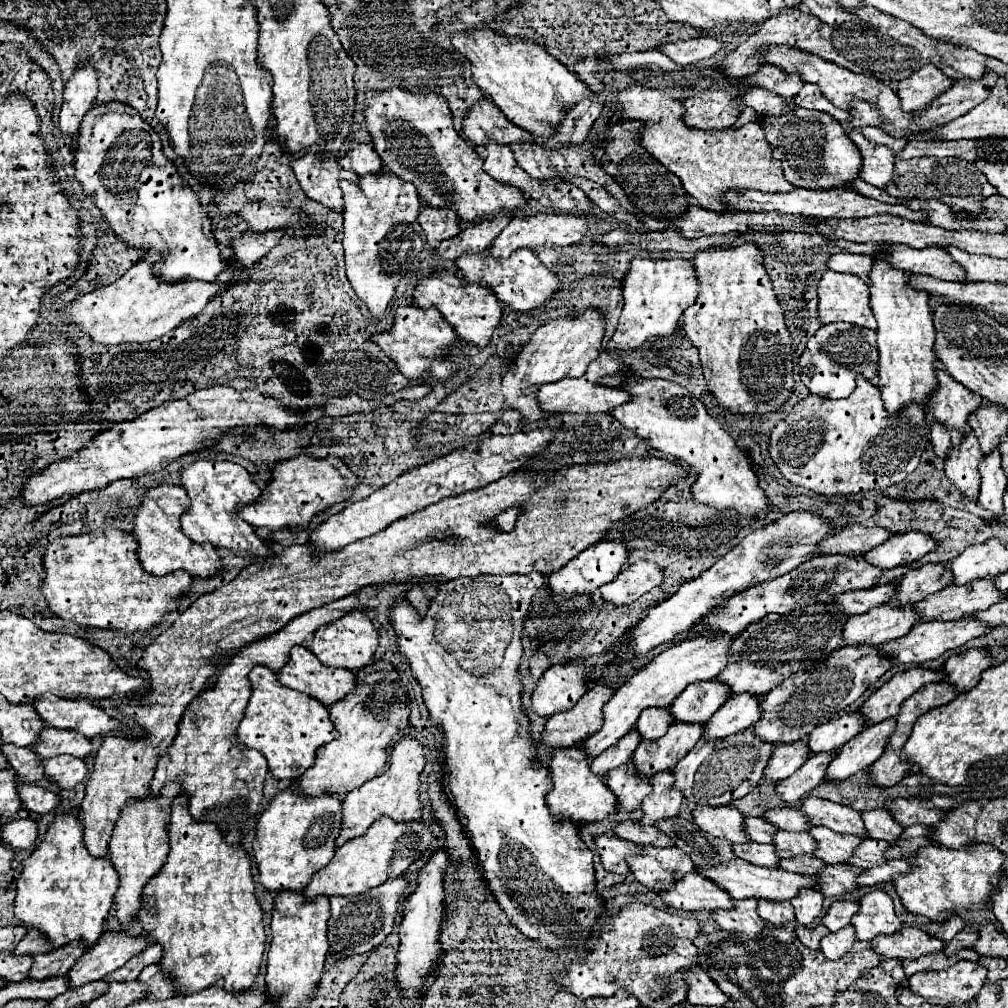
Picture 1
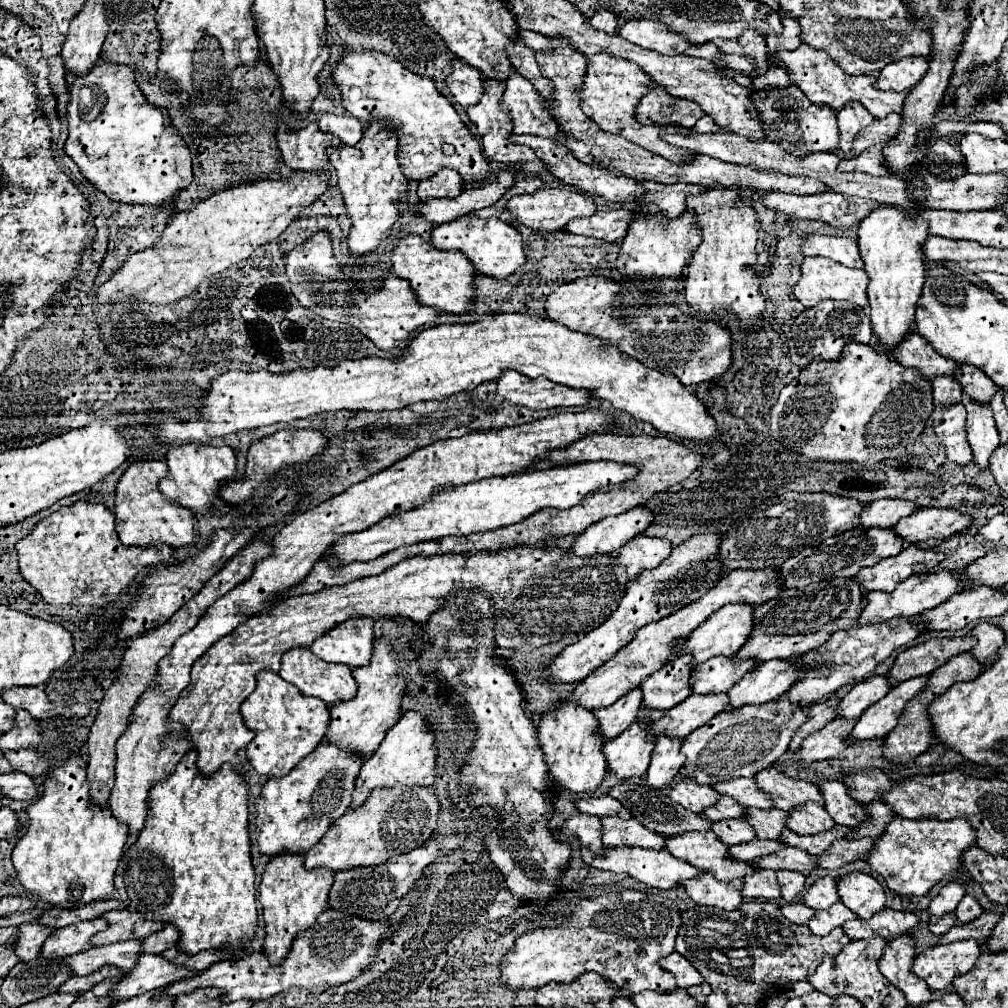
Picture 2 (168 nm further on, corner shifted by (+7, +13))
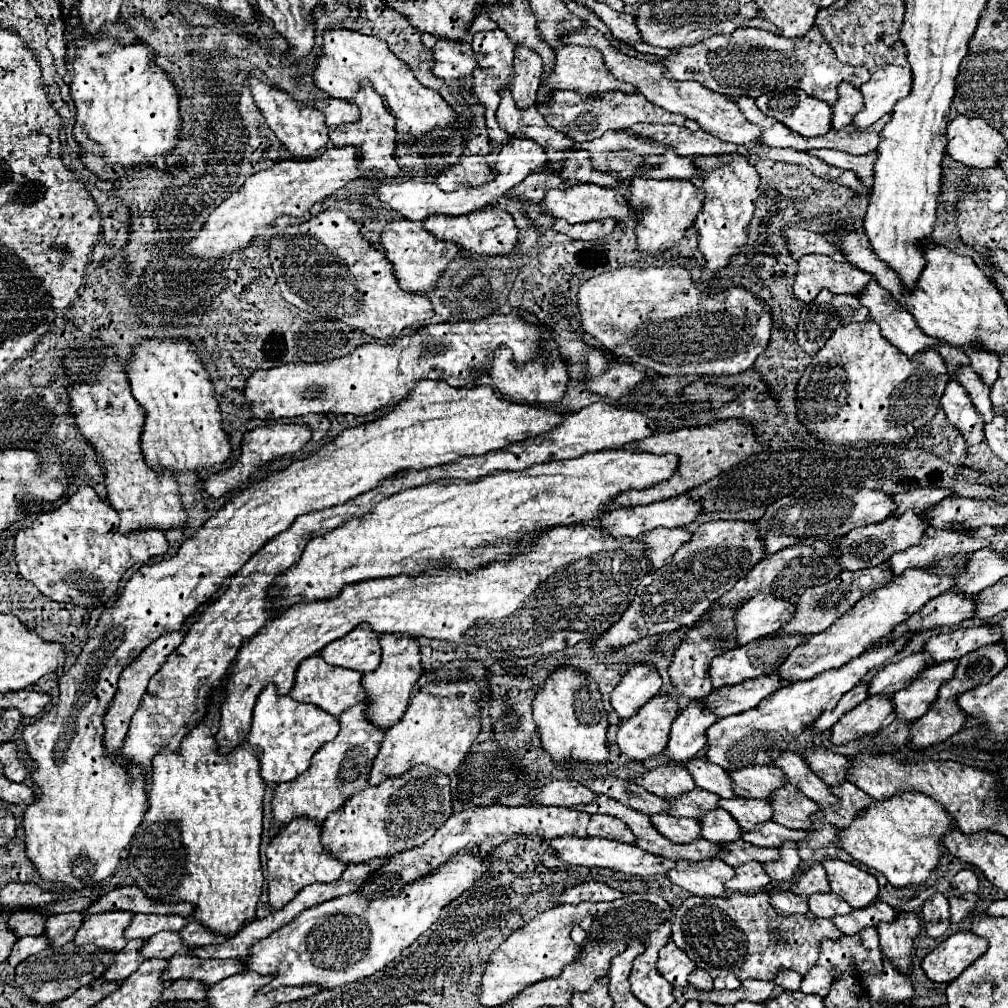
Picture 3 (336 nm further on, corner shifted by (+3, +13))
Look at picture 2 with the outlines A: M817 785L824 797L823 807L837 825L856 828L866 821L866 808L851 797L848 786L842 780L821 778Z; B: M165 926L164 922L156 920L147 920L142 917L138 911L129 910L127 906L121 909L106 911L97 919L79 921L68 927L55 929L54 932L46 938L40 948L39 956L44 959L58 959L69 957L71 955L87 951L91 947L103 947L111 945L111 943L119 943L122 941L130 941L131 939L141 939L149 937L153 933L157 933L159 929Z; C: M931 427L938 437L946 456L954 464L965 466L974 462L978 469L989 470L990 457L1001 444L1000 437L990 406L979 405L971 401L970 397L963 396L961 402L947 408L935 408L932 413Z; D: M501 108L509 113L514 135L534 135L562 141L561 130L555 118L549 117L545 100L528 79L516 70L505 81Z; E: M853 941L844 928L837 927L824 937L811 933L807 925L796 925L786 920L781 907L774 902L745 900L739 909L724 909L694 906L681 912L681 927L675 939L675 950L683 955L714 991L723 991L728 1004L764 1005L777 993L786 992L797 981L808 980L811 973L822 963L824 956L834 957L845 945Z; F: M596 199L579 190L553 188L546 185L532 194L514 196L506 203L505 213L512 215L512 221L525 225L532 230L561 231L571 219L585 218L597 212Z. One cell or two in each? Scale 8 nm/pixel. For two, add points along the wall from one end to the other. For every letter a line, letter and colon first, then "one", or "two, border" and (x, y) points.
A: one
B: two, border (99, 917), (107, 923), (107, 926), (90, 939), (91, 946)
C: two, border (961, 401), (966, 409), (965, 432), (973, 461)
D: one
E: one
F: one

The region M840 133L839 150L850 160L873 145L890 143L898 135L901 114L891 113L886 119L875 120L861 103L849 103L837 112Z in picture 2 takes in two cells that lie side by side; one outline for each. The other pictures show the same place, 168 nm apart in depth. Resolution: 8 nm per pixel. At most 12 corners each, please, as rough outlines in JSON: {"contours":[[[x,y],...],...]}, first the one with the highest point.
{"contours":[[[861,103],[837,112],[839,150],[853,158],[854,139],[875,119]],[[901,114],[875,120],[854,139],[853,156],[898,135]]]}

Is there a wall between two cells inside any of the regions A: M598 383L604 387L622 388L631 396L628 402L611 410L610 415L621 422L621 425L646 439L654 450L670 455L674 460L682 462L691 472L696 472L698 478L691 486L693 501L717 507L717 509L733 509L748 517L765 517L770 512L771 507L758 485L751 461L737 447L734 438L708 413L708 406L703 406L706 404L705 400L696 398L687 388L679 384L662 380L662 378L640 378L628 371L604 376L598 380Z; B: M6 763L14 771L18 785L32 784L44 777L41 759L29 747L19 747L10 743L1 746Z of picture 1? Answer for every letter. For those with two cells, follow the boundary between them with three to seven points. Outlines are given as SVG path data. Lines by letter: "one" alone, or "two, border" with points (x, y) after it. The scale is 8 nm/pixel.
A: one
B: one

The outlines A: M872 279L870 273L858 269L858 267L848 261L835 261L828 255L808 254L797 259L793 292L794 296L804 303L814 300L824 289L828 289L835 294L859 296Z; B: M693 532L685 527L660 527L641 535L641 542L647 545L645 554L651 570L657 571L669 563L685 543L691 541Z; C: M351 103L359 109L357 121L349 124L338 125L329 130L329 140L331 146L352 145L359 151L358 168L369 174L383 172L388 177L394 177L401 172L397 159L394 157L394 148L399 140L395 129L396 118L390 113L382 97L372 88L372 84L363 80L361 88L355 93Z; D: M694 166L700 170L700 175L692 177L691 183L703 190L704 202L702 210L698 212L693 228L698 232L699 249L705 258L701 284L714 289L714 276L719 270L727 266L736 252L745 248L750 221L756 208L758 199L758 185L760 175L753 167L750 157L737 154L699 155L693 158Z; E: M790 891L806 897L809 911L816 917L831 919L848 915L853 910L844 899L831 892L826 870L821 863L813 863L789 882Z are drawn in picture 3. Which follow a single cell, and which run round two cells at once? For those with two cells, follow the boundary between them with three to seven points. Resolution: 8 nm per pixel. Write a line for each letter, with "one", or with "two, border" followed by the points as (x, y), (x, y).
A: one
B: one
C: one
D: one
E: two, border (831, 892), (814, 892), (807, 898)

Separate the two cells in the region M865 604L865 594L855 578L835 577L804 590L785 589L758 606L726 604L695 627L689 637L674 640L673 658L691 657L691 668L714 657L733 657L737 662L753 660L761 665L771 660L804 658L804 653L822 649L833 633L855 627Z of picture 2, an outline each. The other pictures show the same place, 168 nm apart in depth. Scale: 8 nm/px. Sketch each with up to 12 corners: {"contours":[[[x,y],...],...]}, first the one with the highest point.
{"contours":[[[855,578],[753,606],[737,662],[804,658],[855,627]],[[726,604],[674,640],[691,668],[733,657],[753,629],[753,606]]]}

